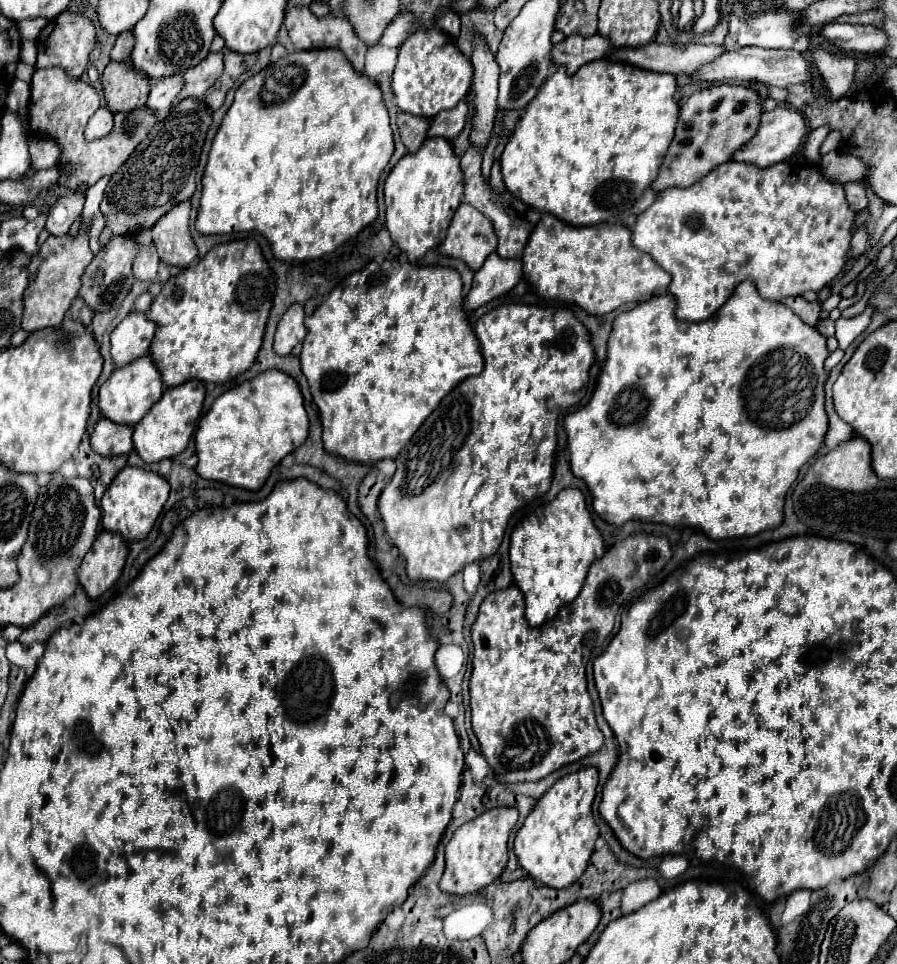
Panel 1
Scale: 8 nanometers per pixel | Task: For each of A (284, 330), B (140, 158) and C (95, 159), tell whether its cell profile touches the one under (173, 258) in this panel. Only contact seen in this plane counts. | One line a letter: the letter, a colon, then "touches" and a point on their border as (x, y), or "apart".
A: apart
B: touches (168, 212)
C: apart

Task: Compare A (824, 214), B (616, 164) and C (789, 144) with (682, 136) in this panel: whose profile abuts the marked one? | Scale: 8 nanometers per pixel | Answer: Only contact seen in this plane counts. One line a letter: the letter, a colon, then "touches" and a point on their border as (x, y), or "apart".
A: touches (698, 180)
B: touches (669, 145)
C: touches (752, 138)

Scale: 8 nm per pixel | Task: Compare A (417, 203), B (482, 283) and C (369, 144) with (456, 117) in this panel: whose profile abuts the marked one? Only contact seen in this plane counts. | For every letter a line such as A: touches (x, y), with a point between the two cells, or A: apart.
A: touches (440, 136)
B: apart
C: apart

